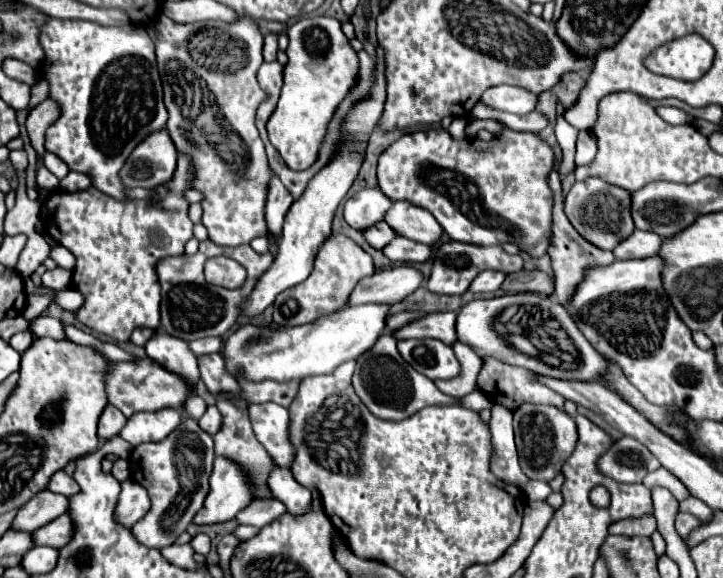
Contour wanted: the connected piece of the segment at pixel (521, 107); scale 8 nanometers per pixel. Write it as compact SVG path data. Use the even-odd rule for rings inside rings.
M497 85L483 93L481 101L487 107L493 107L497 111L507 111L515 115L527 115L535 109L537 95L531 95L529 91L523 91L521 87L511 85Z

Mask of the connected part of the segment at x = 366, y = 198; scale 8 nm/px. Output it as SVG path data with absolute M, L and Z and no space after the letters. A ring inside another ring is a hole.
M363 189L355 193L347 203L345 203L345 221L357 229L363 231L365 227L371 227L377 221L383 221L385 211L393 205L393 201L379 189Z

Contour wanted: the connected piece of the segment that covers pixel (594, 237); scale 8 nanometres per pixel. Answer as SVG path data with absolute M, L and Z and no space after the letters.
M595 177L577 181L565 197L565 215L571 221L571 225L585 239L595 243L595 247L607 249L607 251L611 251L617 243L621 243L623 239L627 239L633 233L635 227L633 227L633 219L629 215L629 207L631 207L629 191L623 191L621 187L609 185Z

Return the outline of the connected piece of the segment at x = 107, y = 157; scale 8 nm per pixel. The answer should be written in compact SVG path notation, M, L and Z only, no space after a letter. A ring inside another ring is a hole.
M47 15L39 45L45 51L39 77L49 83L49 99L61 109L59 119L47 129L45 149L59 155L71 171L91 177L99 191L125 201L127 187L119 177L123 163L147 135L165 129L167 123L151 37L137 25L105 27Z

